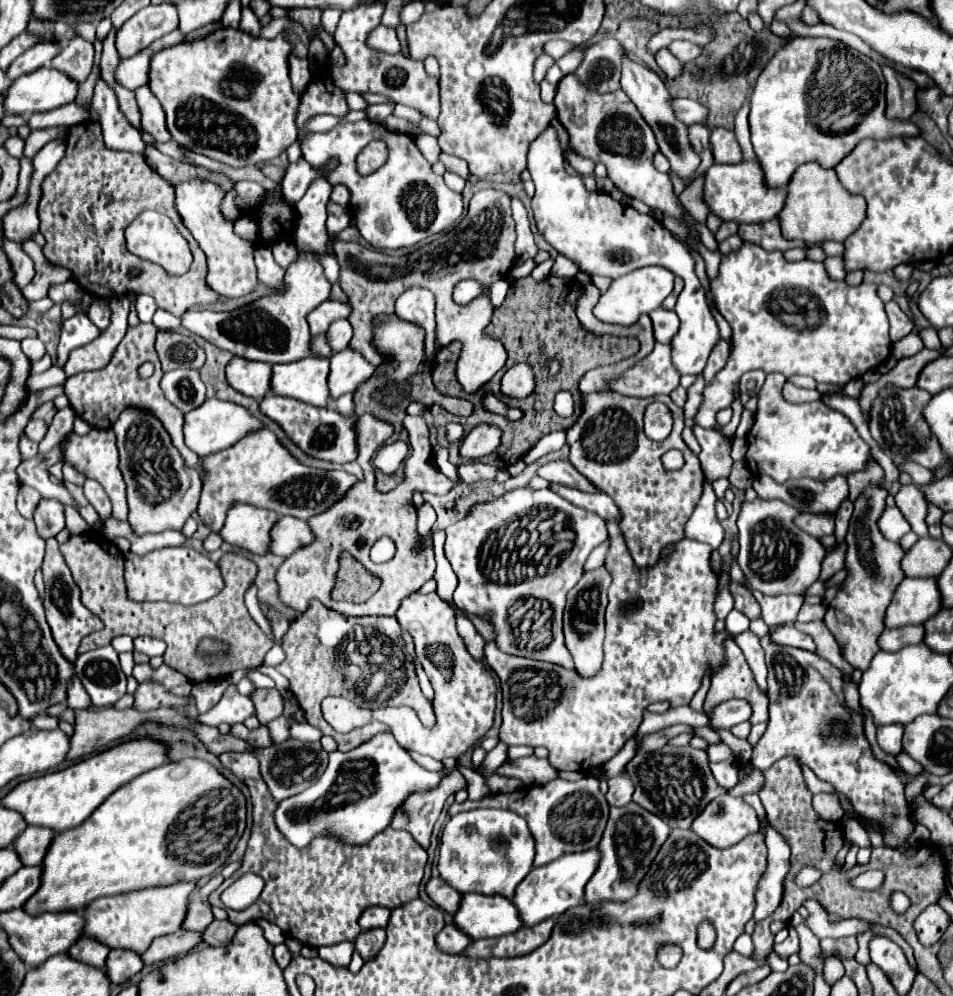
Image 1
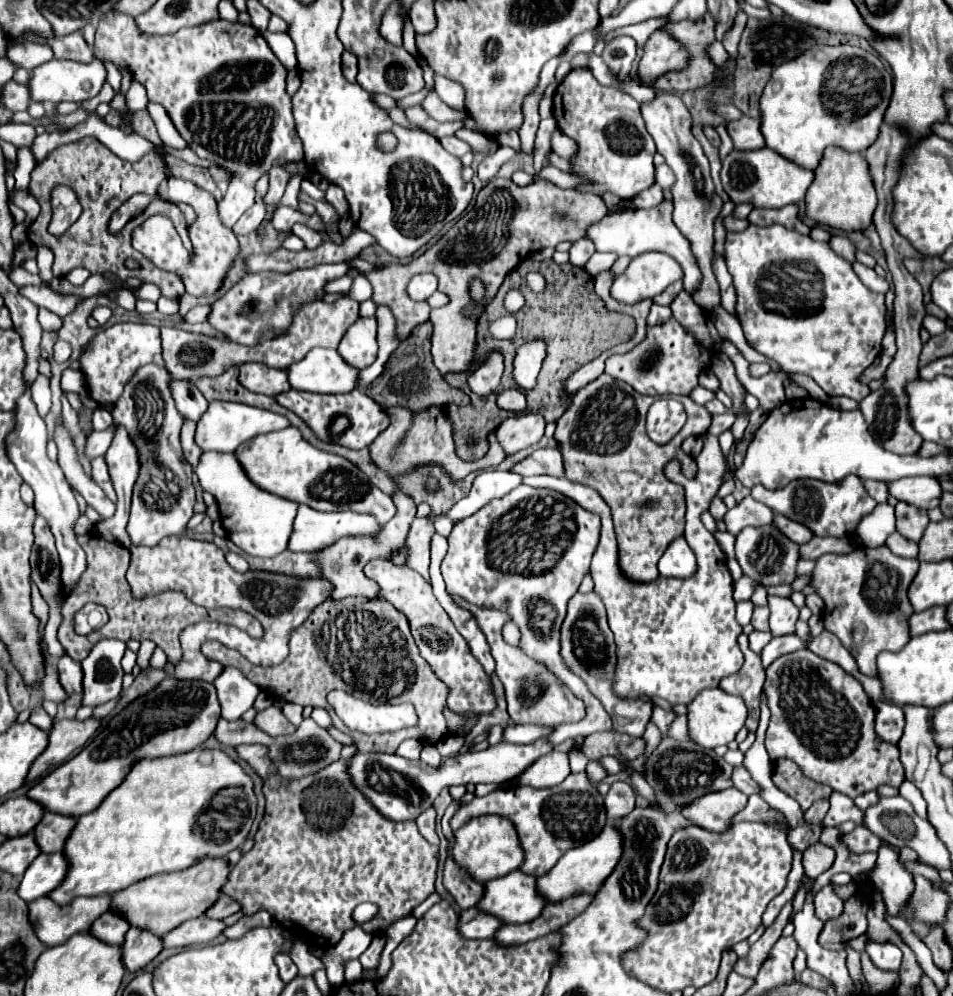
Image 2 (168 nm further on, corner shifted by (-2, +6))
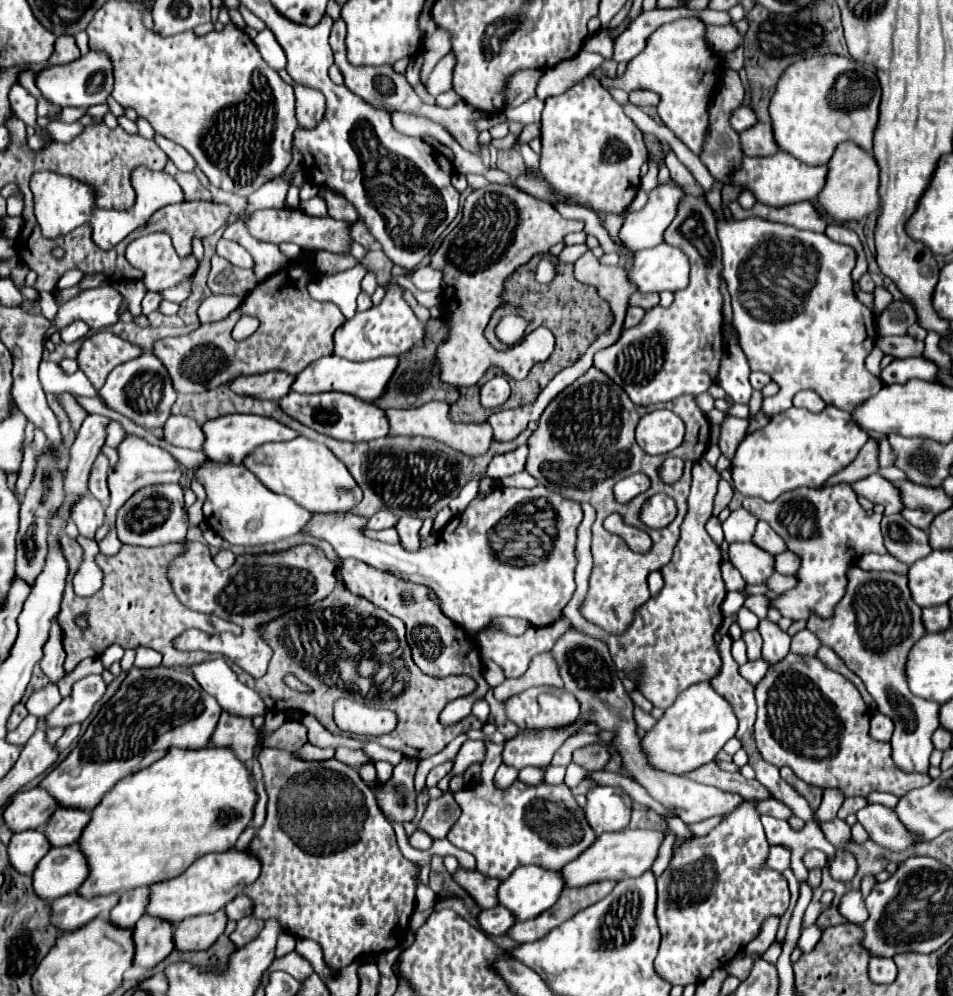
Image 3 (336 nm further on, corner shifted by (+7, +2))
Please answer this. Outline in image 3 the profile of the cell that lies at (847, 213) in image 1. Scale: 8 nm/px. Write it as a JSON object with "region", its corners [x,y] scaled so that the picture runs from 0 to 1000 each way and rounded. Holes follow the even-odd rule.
{"region":[[[882,144],[876,148],[876,154],[868,164],[868,180],[857,196],[857,202],[874,222],[893,224],[922,210],[920,188],[922,188],[922,168],[918,160],[912,154],[903,152],[897,144]]]}

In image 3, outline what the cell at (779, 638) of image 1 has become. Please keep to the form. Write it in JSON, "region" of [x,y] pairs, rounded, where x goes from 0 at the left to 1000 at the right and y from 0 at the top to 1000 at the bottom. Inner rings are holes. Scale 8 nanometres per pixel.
{"region":[[[799,660],[799,662],[792,662],[792,664],[784,664],[784,666],[778,668],[775,672],[778,672],[778,678],[780,678],[782,682],[786,682],[790,688],[794,688],[794,686],[803,680],[803,676],[805,676],[805,672],[807,672],[807,664],[803,664],[803,662]]]}

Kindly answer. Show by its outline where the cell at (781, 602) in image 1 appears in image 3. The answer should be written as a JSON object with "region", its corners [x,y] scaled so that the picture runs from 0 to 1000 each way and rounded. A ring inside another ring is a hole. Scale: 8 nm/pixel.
{"region":[[[805,619],[796,623],[796,636],[801,640],[801,662],[807,662],[807,666],[820,664],[828,656],[830,640],[826,634],[822,634],[815,626],[807,623]]]}

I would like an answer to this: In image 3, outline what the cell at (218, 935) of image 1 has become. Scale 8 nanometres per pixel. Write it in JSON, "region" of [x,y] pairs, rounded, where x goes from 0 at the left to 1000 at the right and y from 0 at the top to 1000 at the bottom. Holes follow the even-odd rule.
{"region":[[[257,921],[249,927],[249,933],[240,939],[240,943],[247,947],[247,951],[255,951],[257,947],[265,945],[268,939],[278,931],[278,925],[270,921]]]}

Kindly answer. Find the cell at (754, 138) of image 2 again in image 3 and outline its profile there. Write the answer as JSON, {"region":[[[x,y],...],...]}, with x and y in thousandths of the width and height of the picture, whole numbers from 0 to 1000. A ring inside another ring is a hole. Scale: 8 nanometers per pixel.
{"region":[[[794,123],[792,128],[786,128],[775,134],[778,150],[782,156],[811,156],[815,154],[815,146],[811,144],[809,126]]]}

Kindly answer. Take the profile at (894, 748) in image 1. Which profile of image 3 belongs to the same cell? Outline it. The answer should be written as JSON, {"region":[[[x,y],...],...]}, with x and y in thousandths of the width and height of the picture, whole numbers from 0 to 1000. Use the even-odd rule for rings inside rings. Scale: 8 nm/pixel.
{"region":[[[918,714],[914,720],[914,740],[920,744],[933,744],[933,738],[937,738],[937,724]]]}

